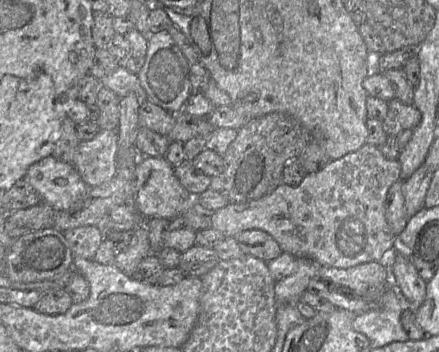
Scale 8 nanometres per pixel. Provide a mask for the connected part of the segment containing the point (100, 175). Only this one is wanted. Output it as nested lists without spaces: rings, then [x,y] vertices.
[[[100,130],[88,141],[81,141],[73,165],[89,187],[99,186],[117,174],[118,130]]]

